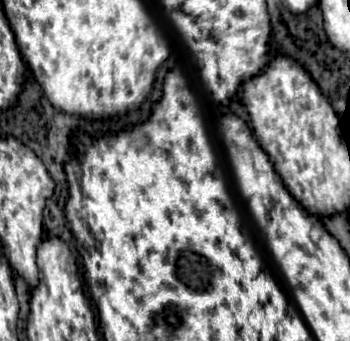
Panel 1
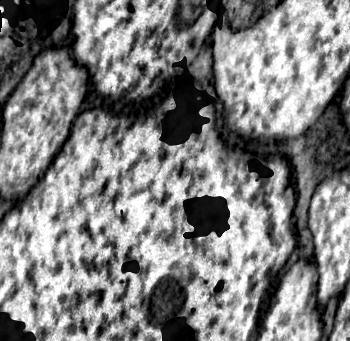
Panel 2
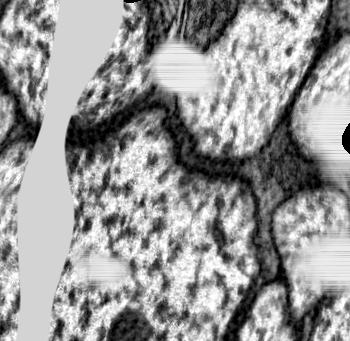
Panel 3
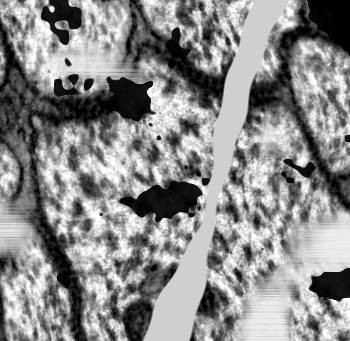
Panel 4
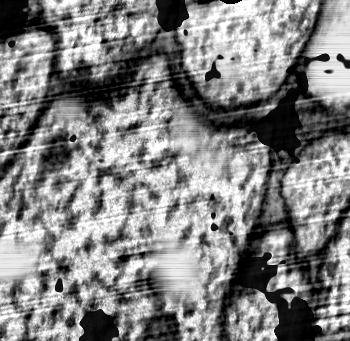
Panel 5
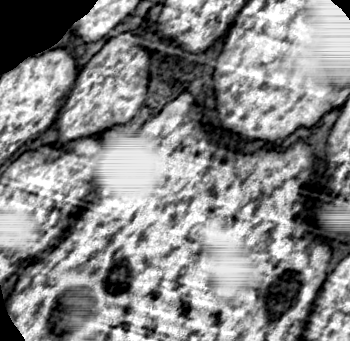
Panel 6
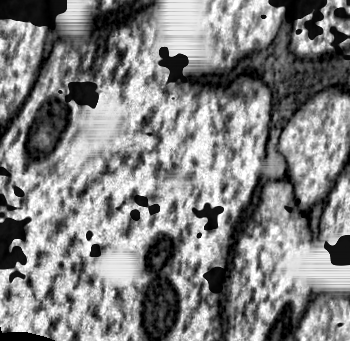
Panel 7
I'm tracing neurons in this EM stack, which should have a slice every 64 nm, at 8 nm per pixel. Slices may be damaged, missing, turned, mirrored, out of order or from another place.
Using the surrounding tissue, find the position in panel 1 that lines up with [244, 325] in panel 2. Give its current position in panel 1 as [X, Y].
[106, 295]

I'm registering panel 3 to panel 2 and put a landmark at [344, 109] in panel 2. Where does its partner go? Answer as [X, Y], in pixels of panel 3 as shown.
[295, 135]

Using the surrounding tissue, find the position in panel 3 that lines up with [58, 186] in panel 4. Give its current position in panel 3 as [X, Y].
[233, 236]

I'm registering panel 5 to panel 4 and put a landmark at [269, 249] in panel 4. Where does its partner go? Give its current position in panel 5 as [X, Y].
[63, 253]

